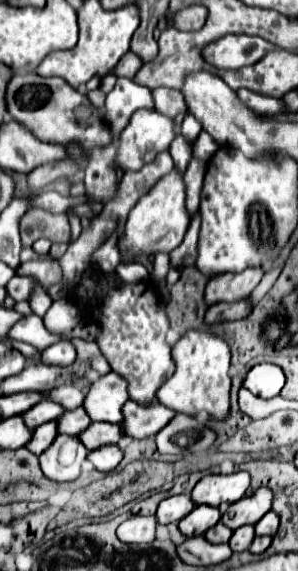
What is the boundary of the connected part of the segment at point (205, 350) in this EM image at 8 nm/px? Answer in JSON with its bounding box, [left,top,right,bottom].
[157,331,231,421]

